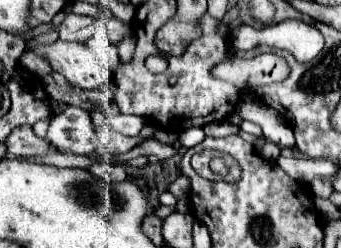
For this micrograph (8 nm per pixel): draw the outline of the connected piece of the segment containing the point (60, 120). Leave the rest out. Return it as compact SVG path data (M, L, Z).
M66 106L64 112L54 114L46 140L62 152L92 154L98 148L98 134L90 112L80 106Z

